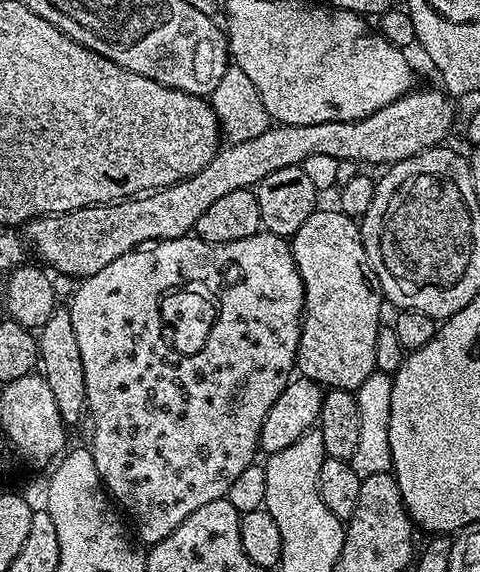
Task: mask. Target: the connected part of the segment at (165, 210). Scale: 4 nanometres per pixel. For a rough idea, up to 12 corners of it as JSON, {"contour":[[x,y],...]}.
{"contour":[[416,88],[365,119],[272,124],[197,175],[35,217],[44,266],[97,275],[177,239],[309,155],[390,167],[444,144],[457,109]]}

